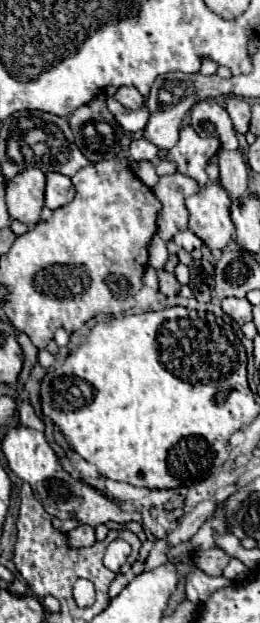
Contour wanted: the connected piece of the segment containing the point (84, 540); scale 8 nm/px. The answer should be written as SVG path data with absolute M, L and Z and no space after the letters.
M80 525L74 531L68 533L70 537L70 547L90 547L96 543L96 533L94 527L90 525Z

